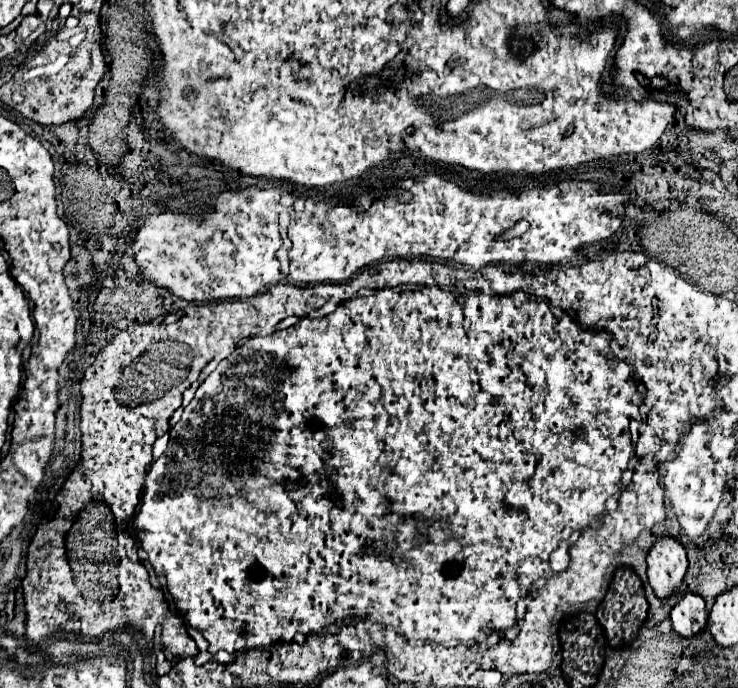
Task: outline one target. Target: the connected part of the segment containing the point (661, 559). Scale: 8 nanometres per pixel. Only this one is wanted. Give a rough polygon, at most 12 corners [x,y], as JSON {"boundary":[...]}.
{"boundary":[[660,538],[650,548],[648,580],[670,598],[688,570],[684,546]]}

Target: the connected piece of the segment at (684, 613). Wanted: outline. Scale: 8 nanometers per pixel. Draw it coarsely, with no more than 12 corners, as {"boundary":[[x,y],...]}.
{"boundary":[[682,596],[670,620],[676,634],[698,636],[708,626],[704,598]]}

